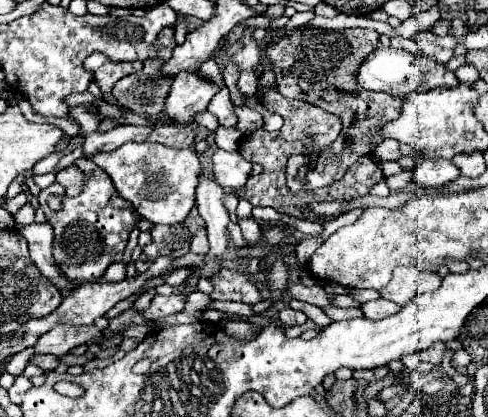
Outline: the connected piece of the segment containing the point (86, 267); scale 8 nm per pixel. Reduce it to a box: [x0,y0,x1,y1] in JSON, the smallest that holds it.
[39,170,137,282]

